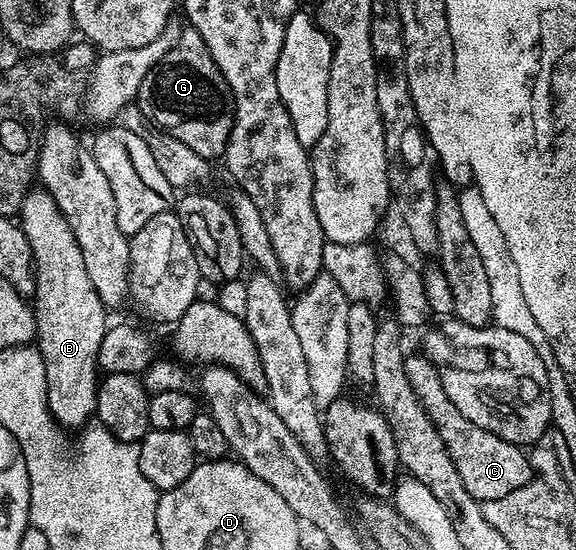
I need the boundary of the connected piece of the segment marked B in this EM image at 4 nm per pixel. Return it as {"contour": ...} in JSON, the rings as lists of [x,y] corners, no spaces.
{"contour":[[[43,187],[29,189],[18,214],[18,224],[24,230],[26,239],[32,248],[32,258],[36,264],[36,291],[34,294],[34,312],[36,315],[36,335],[38,348],[44,360],[46,371],[46,399],[48,410],[61,430],[79,431],[93,420],[96,412],[96,386],[98,384],[98,351],[102,347],[102,339],[110,328],[109,314],[102,299],[98,299],[98,291],[94,291],[94,283],[90,283],[90,275],[86,275],[86,263],[82,263],[82,251],[74,239],[74,231],[70,231],[70,223],[58,211],[58,203]]]}

